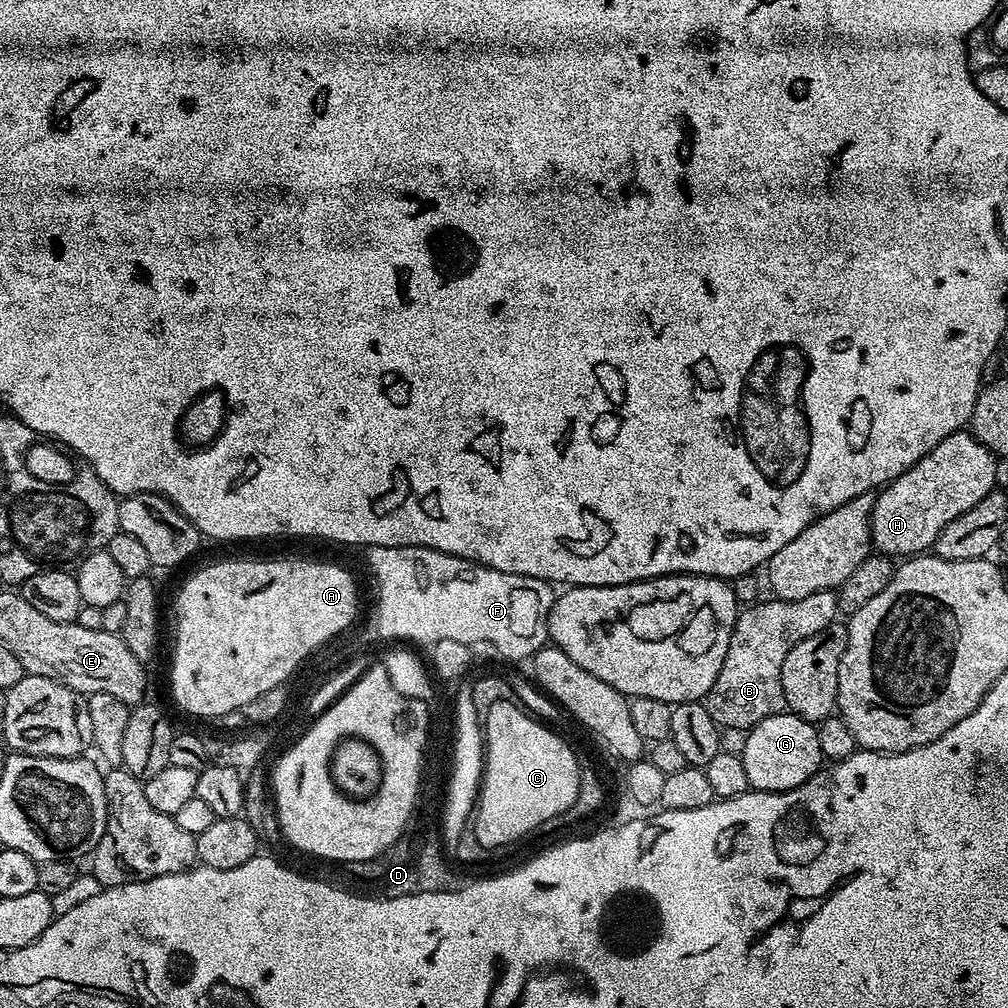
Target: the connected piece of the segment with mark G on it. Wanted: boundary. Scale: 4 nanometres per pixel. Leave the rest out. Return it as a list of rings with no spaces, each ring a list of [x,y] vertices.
[[[787,710],[762,718],[747,729],[744,749],[739,749],[742,766],[746,766],[749,789],[757,792],[785,792],[805,784],[825,763],[822,746],[818,746],[816,725]]]

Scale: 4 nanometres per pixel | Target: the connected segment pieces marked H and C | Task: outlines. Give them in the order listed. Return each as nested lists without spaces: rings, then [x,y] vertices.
[[[961,430],[942,438],[942,442],[938,442],[938,446],[930,450],[930,454],[923,456],[917,464],[910,466],[910,470],[906,470],[875,493],[870,517],[873,549],[893,558],[911,558],[927,553],[935,545],[938,534],[942,534],[942,530],[950,526],[950,522],[954,522],[958,514],[978,506],[978,502],[982,502],[982,498],[986,498],[986,494],[997,487],[996,463],[996,453],[975,440],[971,431]]]
[[[502,707],[495,718],[488,721],[488,740],[492,740],[492,764],[488,764],[488,788],[484,788],[484,808],[480,808],[481,849],[500,848],[523,838],[547,820],[563,817],[564,811],[578,798],[581,761],[576,761],[572,748],[556,732],[527,716],[523,707]]]

